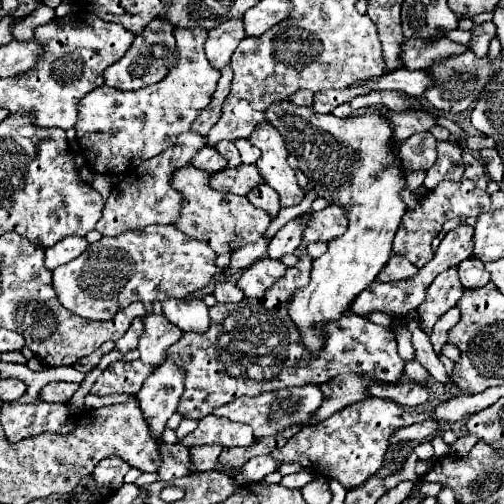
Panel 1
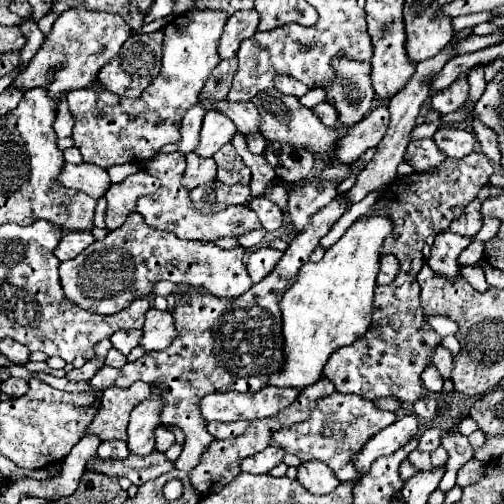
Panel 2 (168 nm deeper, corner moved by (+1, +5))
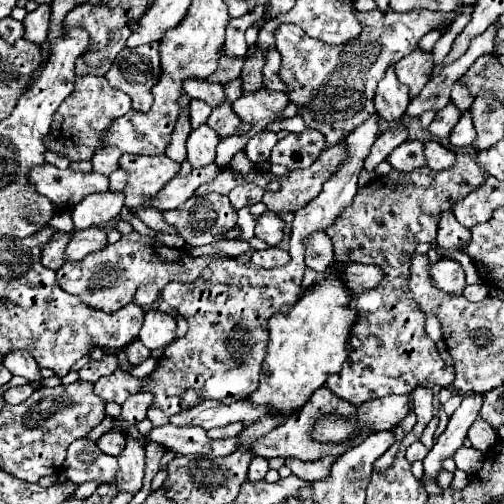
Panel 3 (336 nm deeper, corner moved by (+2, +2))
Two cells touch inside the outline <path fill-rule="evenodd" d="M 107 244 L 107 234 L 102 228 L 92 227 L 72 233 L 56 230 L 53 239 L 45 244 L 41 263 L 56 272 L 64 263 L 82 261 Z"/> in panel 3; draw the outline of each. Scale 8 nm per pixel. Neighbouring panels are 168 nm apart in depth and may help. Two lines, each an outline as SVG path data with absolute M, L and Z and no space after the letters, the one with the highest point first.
M92 227L85 230L74 230L65 247L66 262L82 261L88 255L104 249L107 244L107 234L102 228Z
M56 230L53 234L53 239L49 243L45 244L42 251L42 261L44 267L57 271L60 267L66 263L65 247L69 243L72 237L72 233Z

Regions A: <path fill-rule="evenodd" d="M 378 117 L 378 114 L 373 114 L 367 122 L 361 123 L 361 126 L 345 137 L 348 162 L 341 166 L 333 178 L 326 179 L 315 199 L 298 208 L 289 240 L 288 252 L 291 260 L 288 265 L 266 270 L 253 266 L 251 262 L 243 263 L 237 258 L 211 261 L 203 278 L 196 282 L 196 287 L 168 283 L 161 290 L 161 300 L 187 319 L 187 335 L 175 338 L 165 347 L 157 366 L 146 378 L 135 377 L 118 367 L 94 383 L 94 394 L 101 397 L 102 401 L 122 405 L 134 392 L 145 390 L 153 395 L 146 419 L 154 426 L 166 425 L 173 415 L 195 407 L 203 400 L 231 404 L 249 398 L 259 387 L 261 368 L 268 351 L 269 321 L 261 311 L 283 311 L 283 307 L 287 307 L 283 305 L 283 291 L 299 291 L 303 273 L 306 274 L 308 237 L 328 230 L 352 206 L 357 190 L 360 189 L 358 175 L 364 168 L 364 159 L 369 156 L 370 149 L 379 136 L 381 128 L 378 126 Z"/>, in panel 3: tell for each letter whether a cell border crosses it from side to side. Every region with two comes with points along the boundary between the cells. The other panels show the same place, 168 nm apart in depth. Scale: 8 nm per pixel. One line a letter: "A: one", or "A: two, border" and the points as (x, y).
A: one

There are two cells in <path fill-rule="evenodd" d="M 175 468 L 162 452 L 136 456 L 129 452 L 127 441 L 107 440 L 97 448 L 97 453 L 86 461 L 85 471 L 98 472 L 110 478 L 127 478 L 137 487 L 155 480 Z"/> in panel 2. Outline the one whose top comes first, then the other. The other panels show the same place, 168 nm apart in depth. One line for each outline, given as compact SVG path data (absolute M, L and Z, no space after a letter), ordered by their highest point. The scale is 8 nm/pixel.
M107 440L103 441L97 448L98 457L103 460L125 459L130 455L127 441Z
M156 449L148 456L141 457L130 453L125 459L103 460L98 457L98 453L94 453L85 465L85 471L98 472L110 478L127 478L137 487L155 480L173 468L174 463L168 461L165 454Z

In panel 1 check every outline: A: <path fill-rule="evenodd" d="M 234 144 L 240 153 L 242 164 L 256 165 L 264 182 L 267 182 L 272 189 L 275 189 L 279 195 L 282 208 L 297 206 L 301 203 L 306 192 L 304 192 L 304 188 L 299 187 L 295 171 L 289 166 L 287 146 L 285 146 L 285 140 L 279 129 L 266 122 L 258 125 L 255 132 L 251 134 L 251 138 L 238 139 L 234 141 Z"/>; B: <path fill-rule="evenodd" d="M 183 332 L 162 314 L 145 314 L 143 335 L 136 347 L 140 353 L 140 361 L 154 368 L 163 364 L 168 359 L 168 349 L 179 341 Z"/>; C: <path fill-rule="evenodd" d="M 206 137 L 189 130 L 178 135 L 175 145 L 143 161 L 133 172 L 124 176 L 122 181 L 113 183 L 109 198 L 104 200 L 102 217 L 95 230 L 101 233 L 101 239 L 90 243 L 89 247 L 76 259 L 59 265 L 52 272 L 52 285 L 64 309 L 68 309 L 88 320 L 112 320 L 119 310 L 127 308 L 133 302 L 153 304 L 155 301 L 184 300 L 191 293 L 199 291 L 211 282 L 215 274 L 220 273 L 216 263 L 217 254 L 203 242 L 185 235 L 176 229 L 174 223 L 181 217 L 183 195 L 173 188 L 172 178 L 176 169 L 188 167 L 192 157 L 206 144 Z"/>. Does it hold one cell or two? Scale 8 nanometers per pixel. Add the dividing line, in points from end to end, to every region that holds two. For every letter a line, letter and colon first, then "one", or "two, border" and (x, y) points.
A: two, border (249, 138), (259, 150), (259, 156), (253, 163)
B: one
C: two, border (173, 224), (151, 223), (143, 228), (127, 230), (117, 236), (102, 236)

